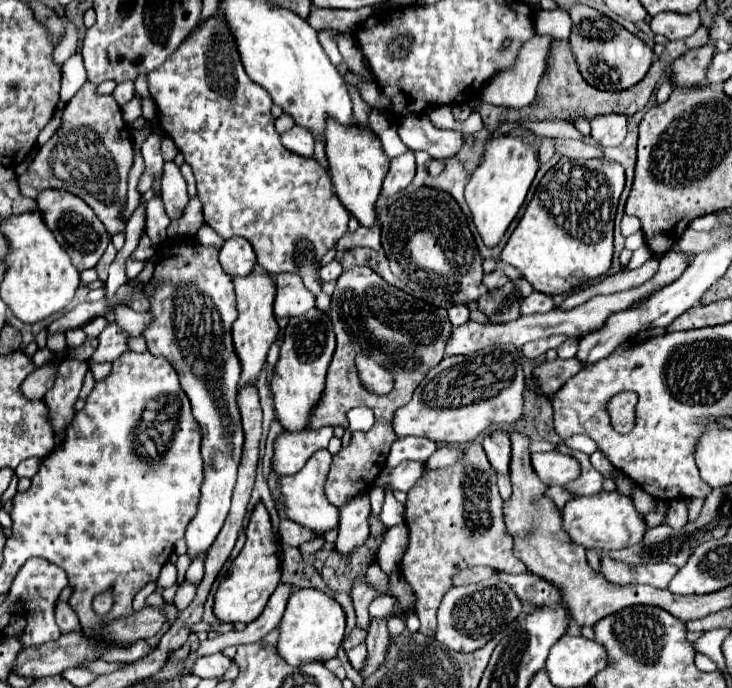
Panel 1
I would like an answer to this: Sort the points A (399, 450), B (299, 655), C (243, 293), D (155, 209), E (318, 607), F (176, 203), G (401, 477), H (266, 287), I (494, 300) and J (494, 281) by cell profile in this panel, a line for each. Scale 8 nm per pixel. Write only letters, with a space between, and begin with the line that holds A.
A
B E
C H
D
F
G
I
J

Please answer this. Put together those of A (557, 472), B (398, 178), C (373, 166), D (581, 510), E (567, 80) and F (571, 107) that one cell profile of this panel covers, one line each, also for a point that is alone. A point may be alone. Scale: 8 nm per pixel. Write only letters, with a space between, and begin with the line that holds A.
A
B
C
D
E F

